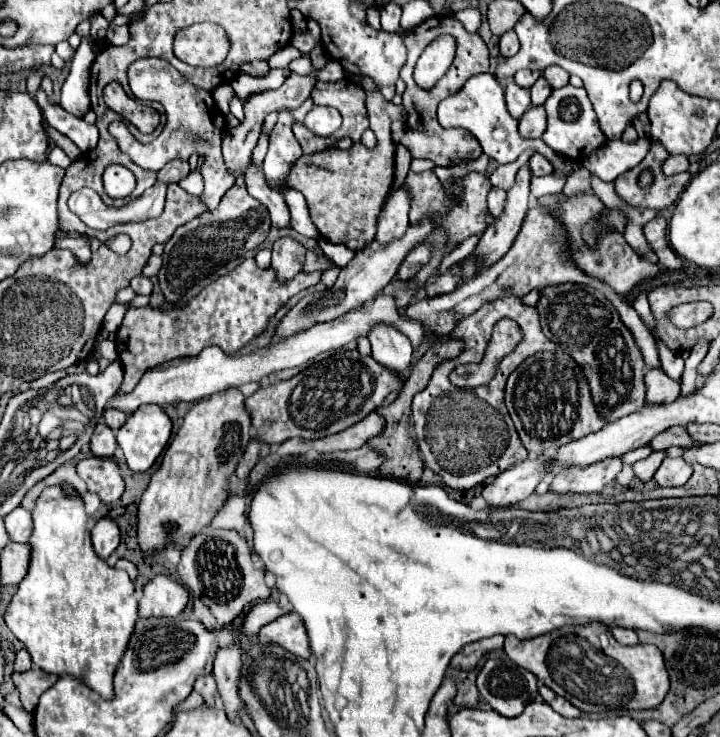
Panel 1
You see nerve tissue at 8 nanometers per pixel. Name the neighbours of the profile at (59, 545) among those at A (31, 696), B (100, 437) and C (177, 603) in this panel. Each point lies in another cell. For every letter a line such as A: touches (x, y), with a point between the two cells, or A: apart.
A: touches (45, 671)
B: apart
C: touches (137, 606)

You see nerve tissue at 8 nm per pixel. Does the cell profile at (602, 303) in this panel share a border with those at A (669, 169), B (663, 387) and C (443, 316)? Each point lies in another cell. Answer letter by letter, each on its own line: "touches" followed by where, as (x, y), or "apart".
A: apart
B: touches (645, 384)
C: touches (612, 305)

